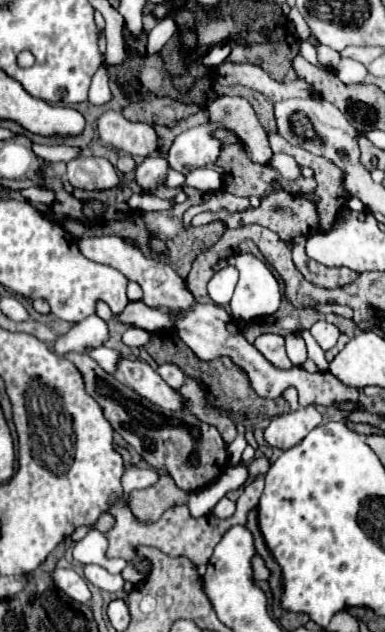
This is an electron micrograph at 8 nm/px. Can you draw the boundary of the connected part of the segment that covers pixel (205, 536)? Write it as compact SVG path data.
M257 477L255 481L251 481L249 485L245 485L245 489L243 489L243 493L241 493L241 497L239 497L239 501L237 501L237 511L235 511L235 515L229 517L229 519L225 519L225 521L215 519L213 515L201 517L201 519L193 519L193 517L189 515L187 505L179 505L179 507L169 509L159 521L155 521L155 523L151 523L151 525L141 525L141 523L133 517L131 509L127 507L127 503L121 501L121 503L117 503L117 505L109 511L109 513L115 517L117 523L115 523L115 527L107 533L107 539L109 539L107 557L109 557L109 559L121 557L121 559L127 561L127 567L121 571L121 577L123 577L125 581L133 583L133 585L135 585L135 577L129 577L129 563L131 563L133 553L135 553L135 549L137 549L139 545L157 547L157 549L161 549L163 553L167 553L169 557L183 555L183 557L191 559L193 563L205 565L205 563L209 563L209 557L211 557L211 553L213 553L213 549L215 549L215 541L219 541L221 535L223 535L231 525L239 525L239 523L243 525L243 523L245 523L247 511L253 509L253 507L257 507L259 497L261 497L261 491L263 491L263 477Z

